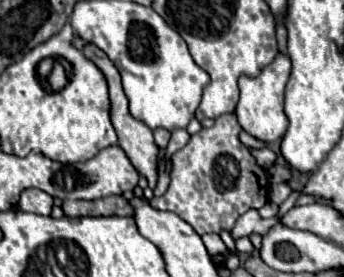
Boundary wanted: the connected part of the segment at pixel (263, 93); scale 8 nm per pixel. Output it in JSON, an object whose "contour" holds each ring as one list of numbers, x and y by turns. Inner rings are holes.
{"contour":[[278,54,272,64,268,64,260,76,248,78,240,76,238,78,238,88,240,88,240,102,236,106,236,116,242,126,250,136,262,140,262,142,274,142,284,136,288,118,284,114,284,88,290,78,290,58]]}

